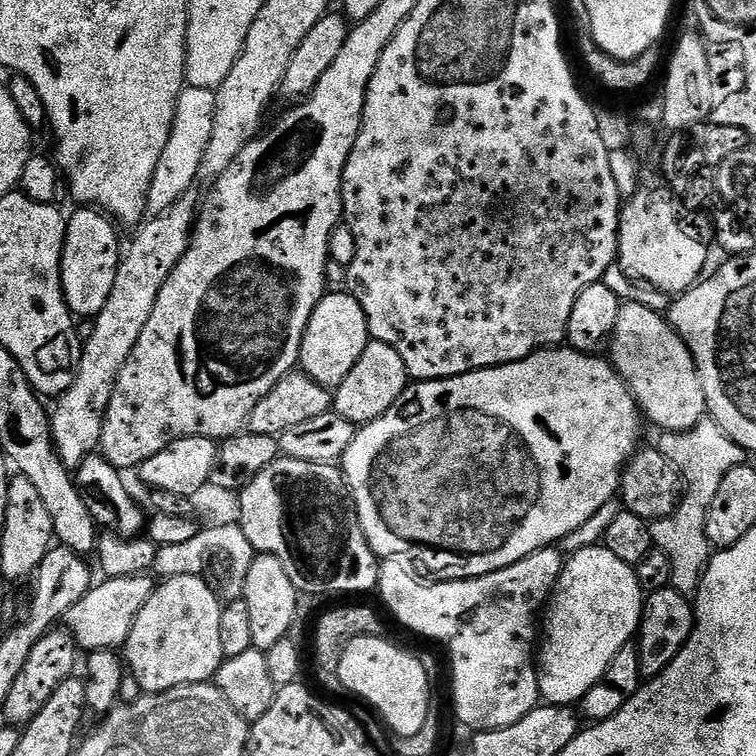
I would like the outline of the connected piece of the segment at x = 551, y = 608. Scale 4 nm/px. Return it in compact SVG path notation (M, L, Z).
M597 546L571 553L565 559L556 589L552 591L542 616L542 643L538 648L541 701L561 706L579 705L584 695L606 674L618 650L622 650L622 646L626 646L637 635L645 599L635 567L610 554L608 548Z

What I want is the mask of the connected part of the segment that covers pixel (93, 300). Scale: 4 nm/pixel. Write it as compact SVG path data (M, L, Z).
M80 206L75 209L73 216L67 217L68 229L64 239L64 253L60 256L60 281L64 287L64 301L68 309L76 318L95 318L110 298L110 292L114 290L114 278L118 274L122 244L120 248L120 236L117 225L111 216L91 207Z

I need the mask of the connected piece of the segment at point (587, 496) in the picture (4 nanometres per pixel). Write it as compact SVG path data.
M567 346L545 348L536 352L533 356L527 356L513 364L500 364L496 368L477 368L461 376L451 376L445 380L422 380L409 383L408 389L400 395L398 402L394 402L394 406L390 406L390 410L386 410L386 414L382 414L382 418L374 418L374 422L361 424L357 427L354 442L350 442L350 446L342 458L342 471L348 480L348 489L352 493L352 503L356 505L356 513L360 519L362 530L366 534L366 542L370 542L370 546L376 551L377 557L403 558L405 561L415 562L417 565L420 563L426 571L433 572L436 575L433 577L437 581L469 580L470 578L485 576L494 570L502 570L506 566L534 554L539 548L550 548L559 545L566 538L566 534L574 534L574 530L578 530L578 526L583 526L593 514L598 514L598 510L602 510L602 506L606 506L606 502L616 500L620 491L622 469L636 455L642 444L642 441L640 441L640 420L642 421L640 406L632 397L632 391L628 388L628 383L618 375L607 359L600 356L587 356L581 352L575 352L573 348Z

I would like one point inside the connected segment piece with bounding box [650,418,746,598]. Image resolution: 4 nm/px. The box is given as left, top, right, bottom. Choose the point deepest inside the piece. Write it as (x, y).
(704, 454)

